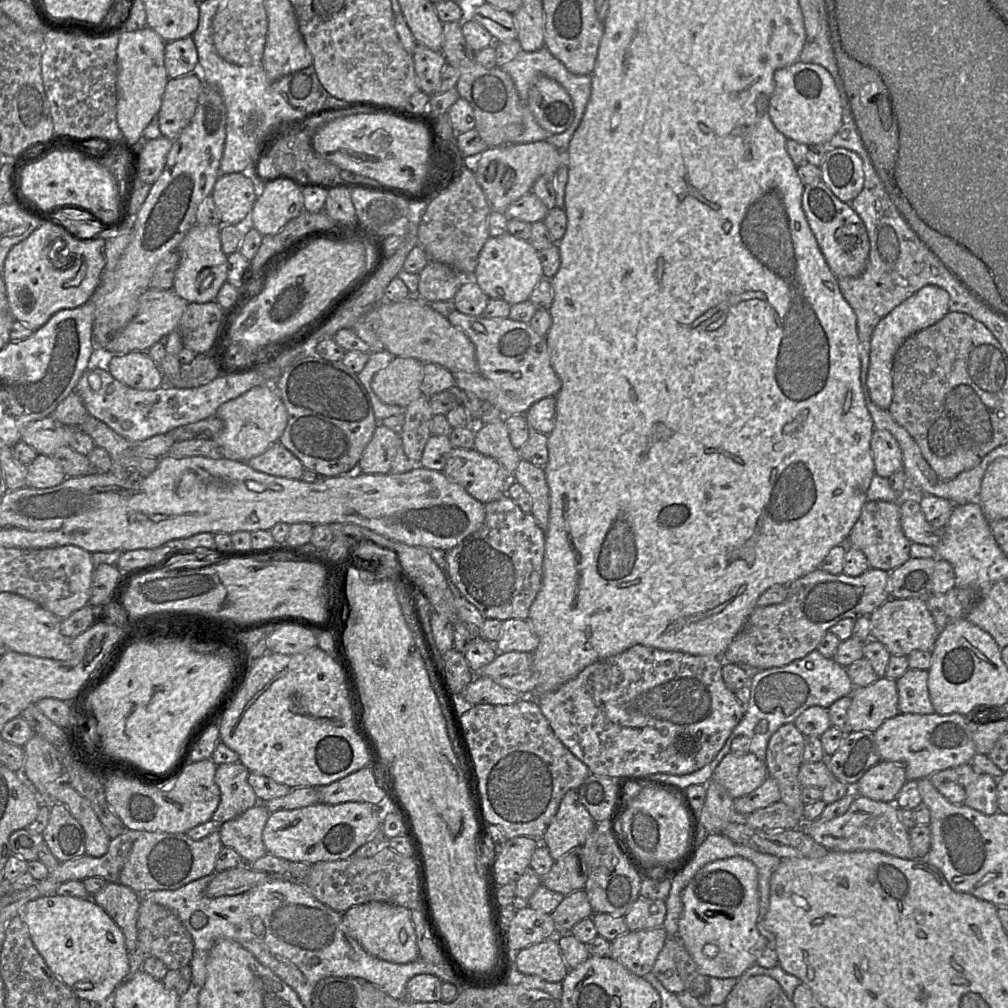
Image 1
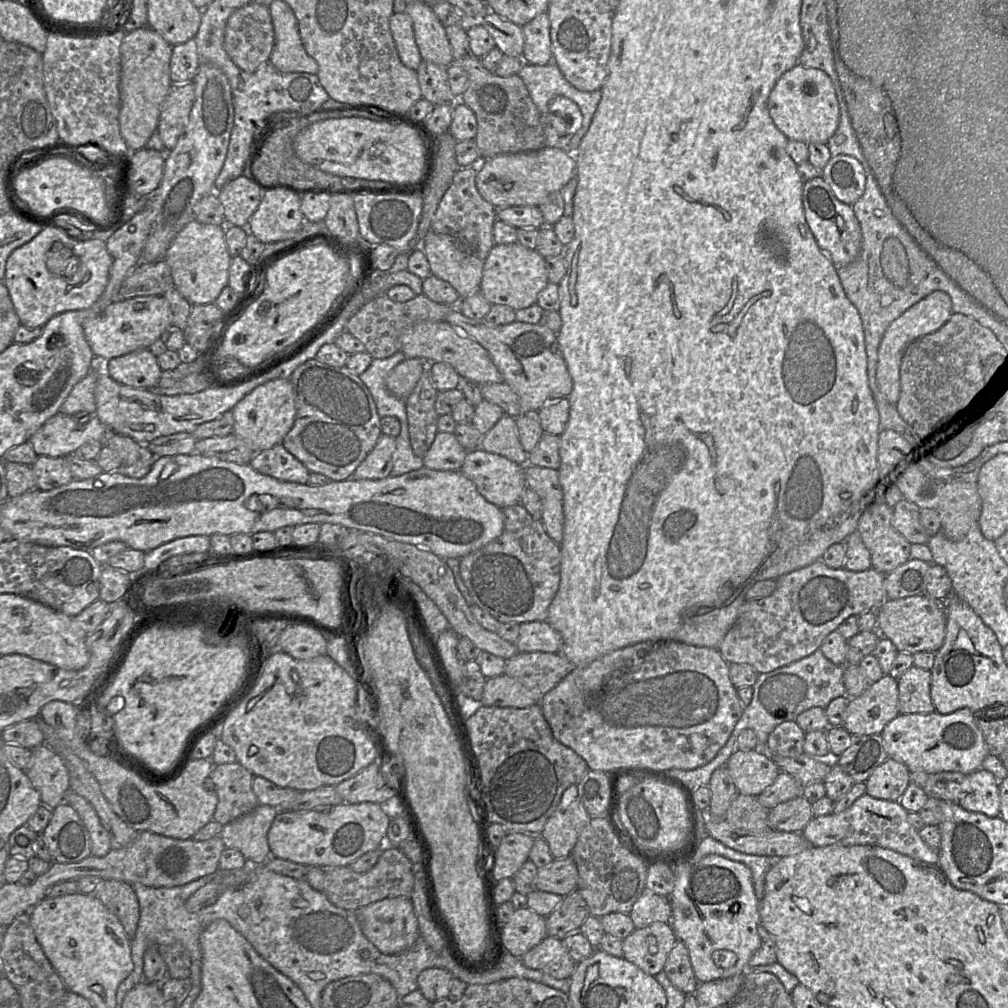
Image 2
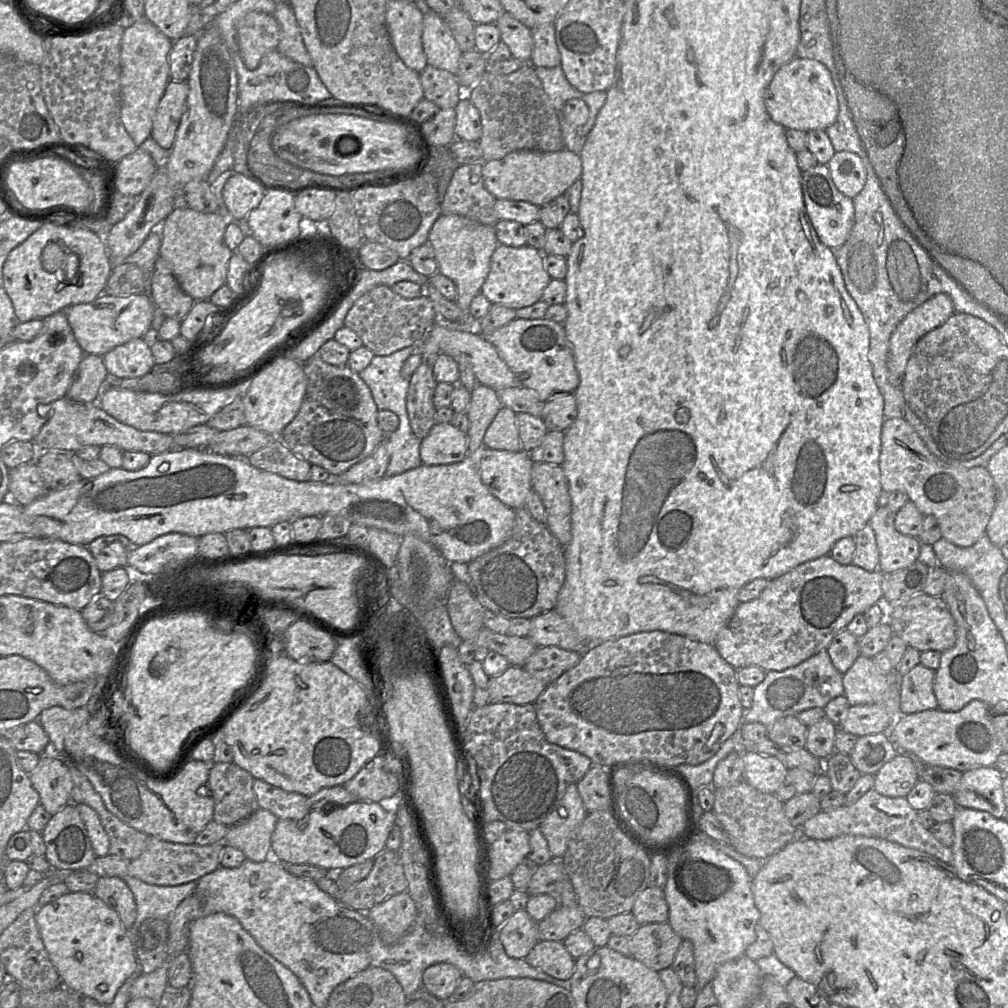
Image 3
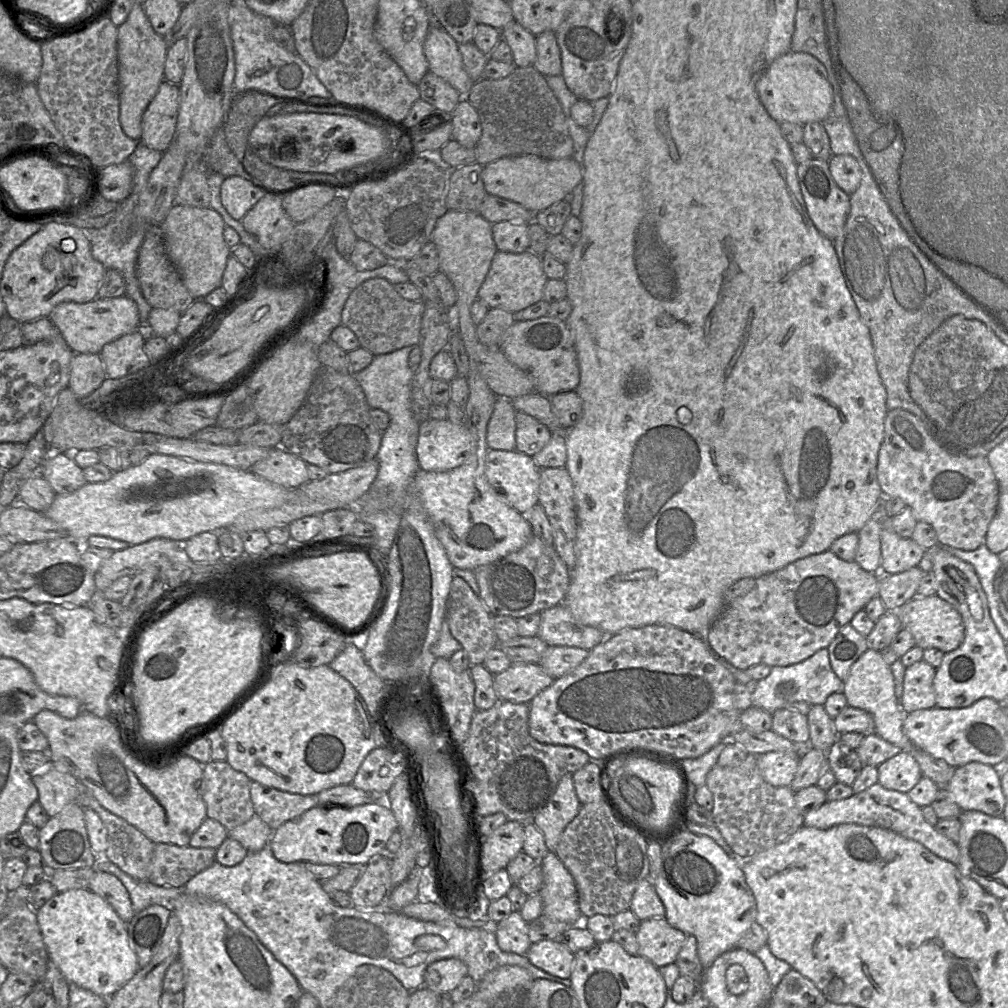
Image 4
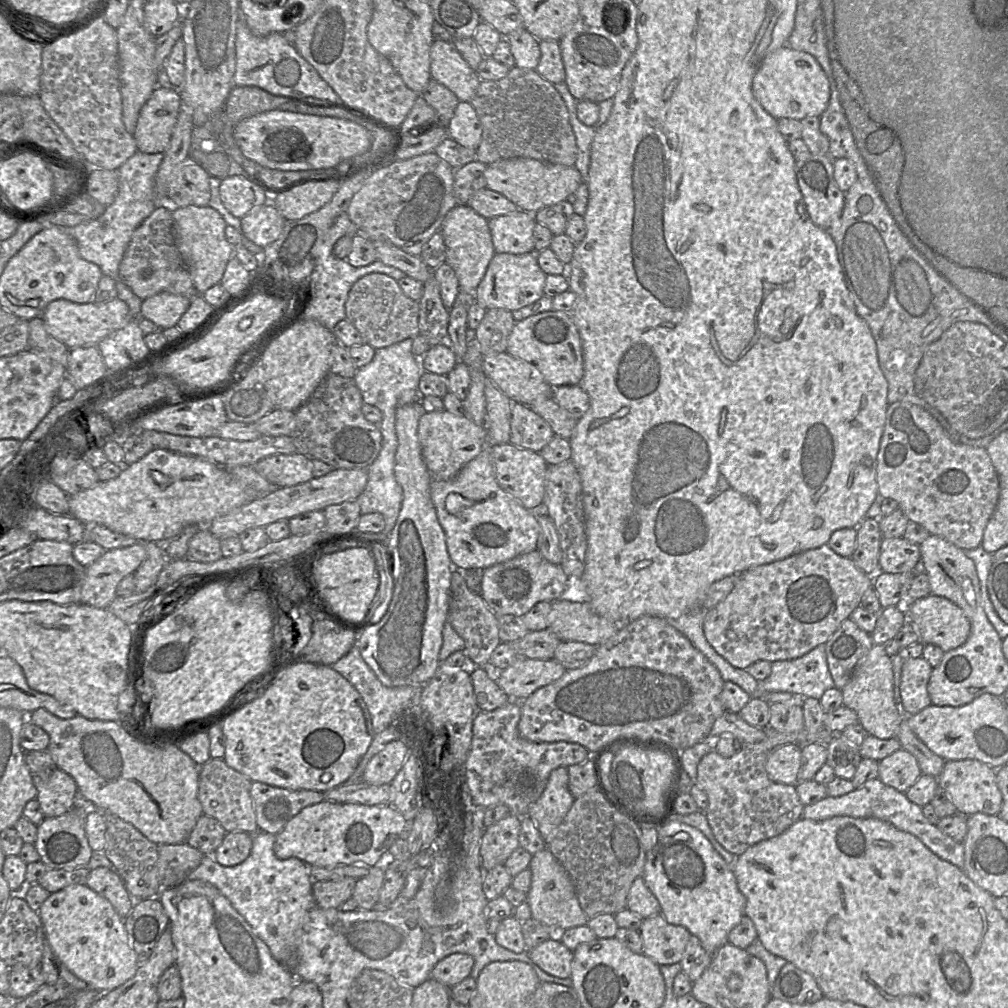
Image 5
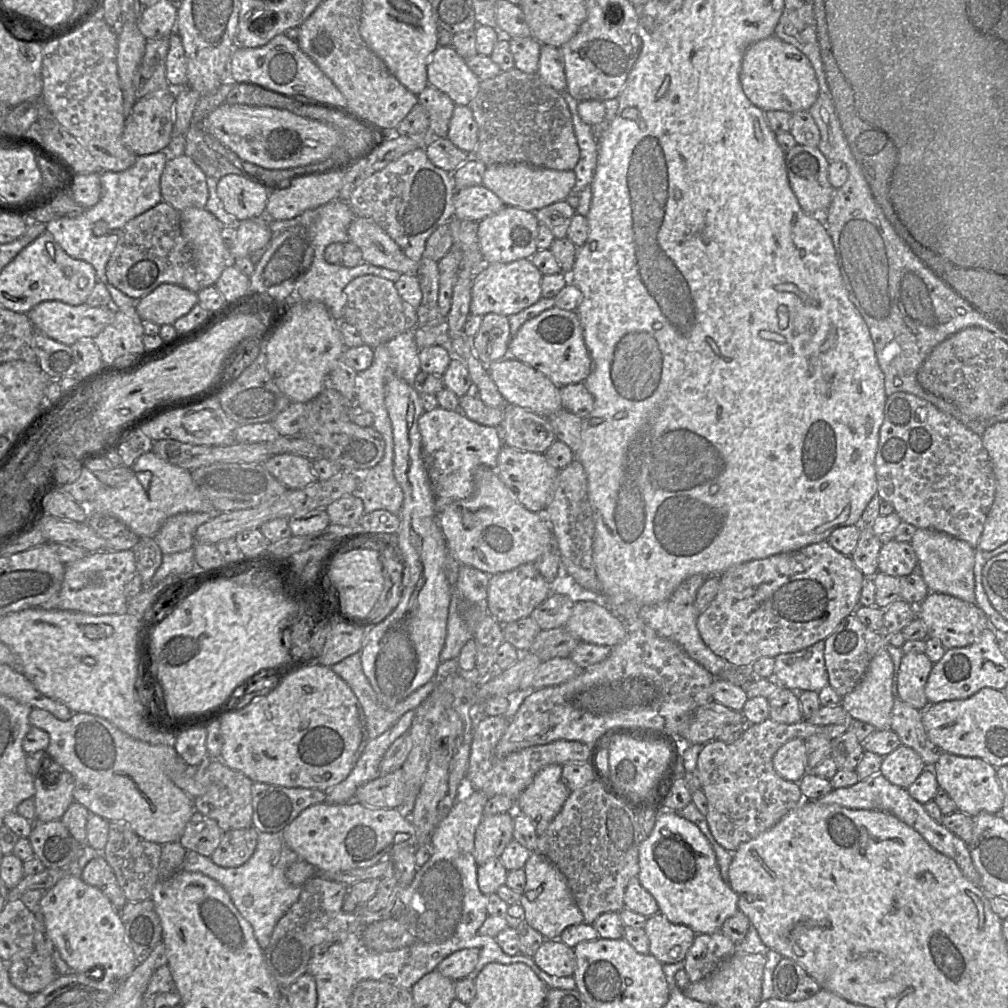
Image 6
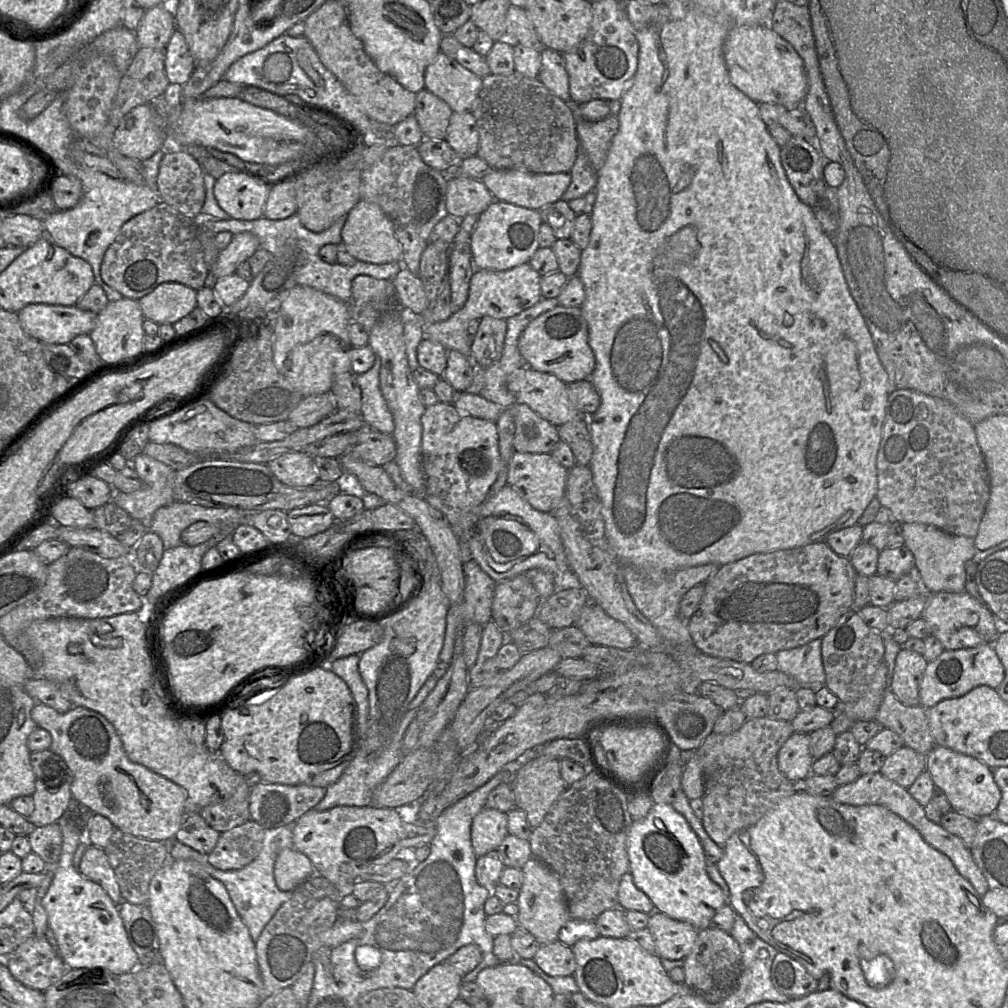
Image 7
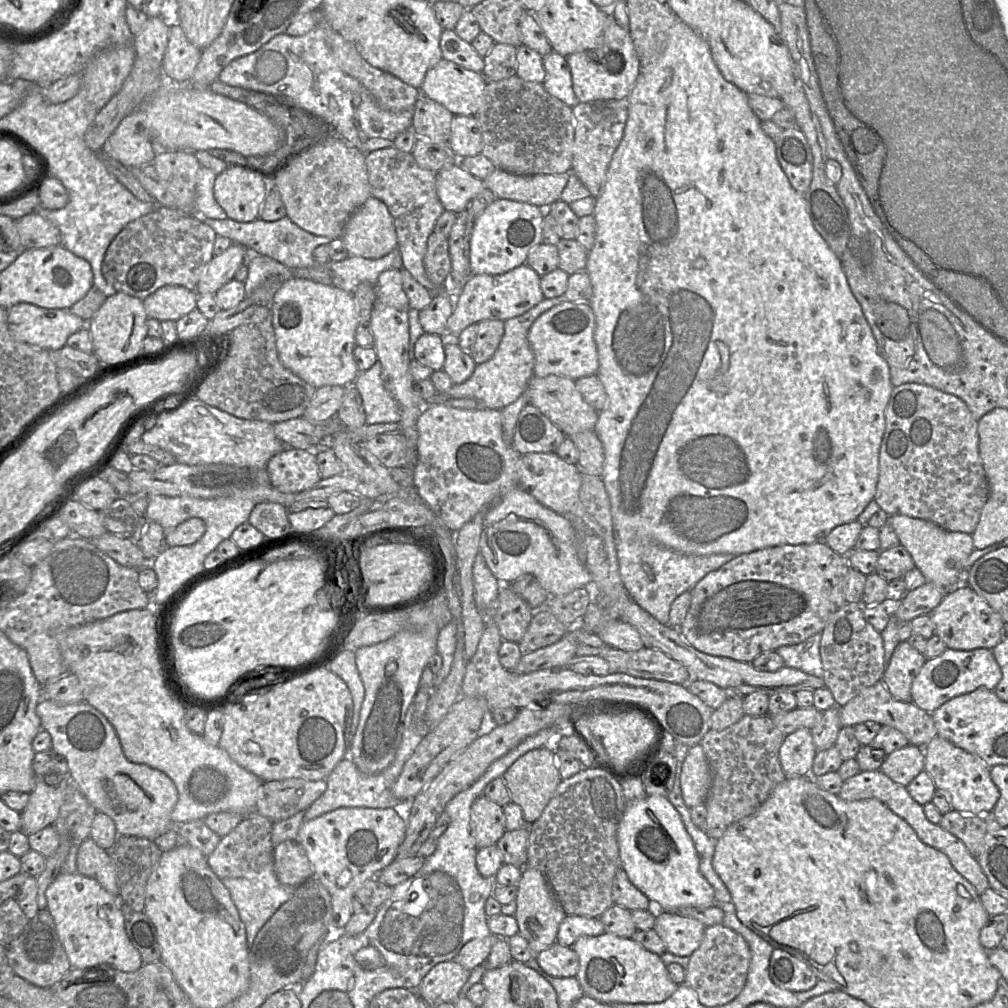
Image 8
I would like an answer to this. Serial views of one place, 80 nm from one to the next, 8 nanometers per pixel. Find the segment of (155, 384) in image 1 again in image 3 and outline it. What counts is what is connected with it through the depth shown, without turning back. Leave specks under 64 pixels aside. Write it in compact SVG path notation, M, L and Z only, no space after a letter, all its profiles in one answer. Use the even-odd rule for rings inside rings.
M143 338L117 346L102 358L108 373L116 378L141 377L155 365L150 347Z

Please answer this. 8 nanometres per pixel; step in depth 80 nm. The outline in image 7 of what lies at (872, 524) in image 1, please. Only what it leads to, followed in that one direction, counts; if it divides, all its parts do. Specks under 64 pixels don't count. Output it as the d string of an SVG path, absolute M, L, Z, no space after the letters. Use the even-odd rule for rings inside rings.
M904 544L895 547L885 547L879 552L876 574L897 581L901 577L909 575L914 566L914 556Z

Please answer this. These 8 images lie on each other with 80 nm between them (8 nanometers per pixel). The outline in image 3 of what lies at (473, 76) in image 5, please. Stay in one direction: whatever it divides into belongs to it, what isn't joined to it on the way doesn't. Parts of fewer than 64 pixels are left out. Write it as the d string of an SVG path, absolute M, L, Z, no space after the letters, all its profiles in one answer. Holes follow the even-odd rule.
M428 9L423 13L422 44L427 64L456 75L462 52L443 18Z

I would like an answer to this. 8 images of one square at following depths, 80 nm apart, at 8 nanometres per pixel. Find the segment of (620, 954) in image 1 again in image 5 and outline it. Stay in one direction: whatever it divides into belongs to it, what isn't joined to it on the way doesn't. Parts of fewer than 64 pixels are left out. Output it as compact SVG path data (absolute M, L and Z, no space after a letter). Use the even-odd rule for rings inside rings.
M661 914L643 919L639 932L643 954L659 966L679 963L691 936L685 927L668 923Z

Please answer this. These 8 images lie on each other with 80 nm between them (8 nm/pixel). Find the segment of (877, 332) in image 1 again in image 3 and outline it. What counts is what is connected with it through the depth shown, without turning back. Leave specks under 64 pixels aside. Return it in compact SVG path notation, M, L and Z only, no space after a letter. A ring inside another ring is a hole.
M939 293L908 313L890 337L887 366L892 383L901 383L908 359L917 341L941 326L954 313L951 298Z

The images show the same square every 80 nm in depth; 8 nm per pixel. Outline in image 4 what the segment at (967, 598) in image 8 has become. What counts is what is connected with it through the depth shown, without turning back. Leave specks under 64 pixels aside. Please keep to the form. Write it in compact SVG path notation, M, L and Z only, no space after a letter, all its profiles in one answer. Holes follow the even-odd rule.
M916 595L896 611L903 628L914 637L916 646L923 649L935 648L944 653L958 648L965 637L965 626L960 613L946 600L937 595L928 597Z

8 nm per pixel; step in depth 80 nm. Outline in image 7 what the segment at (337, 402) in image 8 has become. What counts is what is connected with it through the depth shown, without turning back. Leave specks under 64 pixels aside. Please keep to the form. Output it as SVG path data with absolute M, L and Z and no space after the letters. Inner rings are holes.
M329 391L304 397L291 412L288 420L297 428L307 428L338 410L334 395Z

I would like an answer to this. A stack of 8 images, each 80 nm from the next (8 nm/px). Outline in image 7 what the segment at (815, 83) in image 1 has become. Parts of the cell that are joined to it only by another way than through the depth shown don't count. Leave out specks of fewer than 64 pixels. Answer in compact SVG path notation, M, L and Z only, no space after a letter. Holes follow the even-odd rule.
M770 25L731 29L724 42L723 54L731 83L755 103L780 104L787 110L802 106L808 90L803 60Z

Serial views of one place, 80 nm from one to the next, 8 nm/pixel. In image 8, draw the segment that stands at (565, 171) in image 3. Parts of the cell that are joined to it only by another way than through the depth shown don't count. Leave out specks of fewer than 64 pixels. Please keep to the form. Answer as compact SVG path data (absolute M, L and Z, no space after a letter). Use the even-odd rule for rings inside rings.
M495 169L482 181L496 198L530 203L546 209L560 200L568 178L569 173L517 175Z

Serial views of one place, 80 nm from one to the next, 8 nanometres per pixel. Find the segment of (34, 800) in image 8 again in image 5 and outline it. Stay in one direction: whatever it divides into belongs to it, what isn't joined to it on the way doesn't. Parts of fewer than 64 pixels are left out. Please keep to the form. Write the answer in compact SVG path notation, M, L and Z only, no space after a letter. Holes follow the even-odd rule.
M52 769L32 777L37 789L36 800L45 818L55 818L74 808L77 785L66 772Z

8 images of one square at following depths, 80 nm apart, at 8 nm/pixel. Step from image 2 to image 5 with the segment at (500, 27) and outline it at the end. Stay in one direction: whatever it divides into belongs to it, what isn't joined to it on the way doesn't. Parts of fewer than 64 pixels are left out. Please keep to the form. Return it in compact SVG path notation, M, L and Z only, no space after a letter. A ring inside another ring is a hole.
M525 28L518 29L505 37L510 45L516 67L535 69L540 59L539 41Z

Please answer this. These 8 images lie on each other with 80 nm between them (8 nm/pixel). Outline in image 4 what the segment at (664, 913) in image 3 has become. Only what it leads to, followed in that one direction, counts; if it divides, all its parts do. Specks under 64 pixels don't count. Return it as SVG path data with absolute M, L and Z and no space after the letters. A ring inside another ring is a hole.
M643 880L636 888L630 910L642 922L650 918L665 918L665 907L651 880Z

